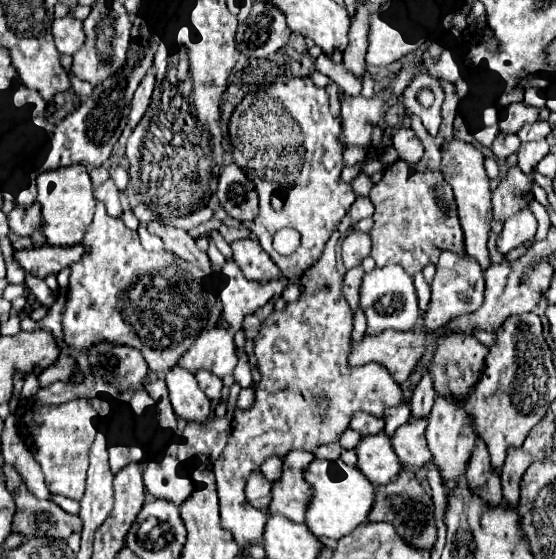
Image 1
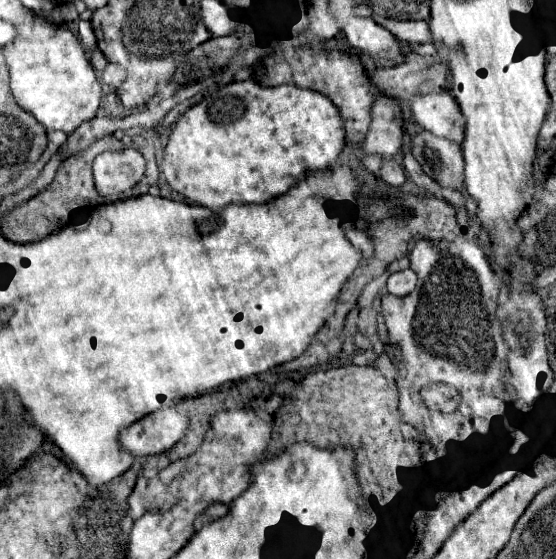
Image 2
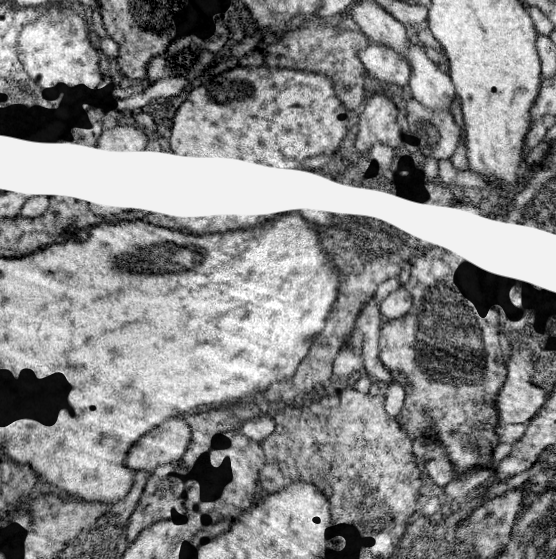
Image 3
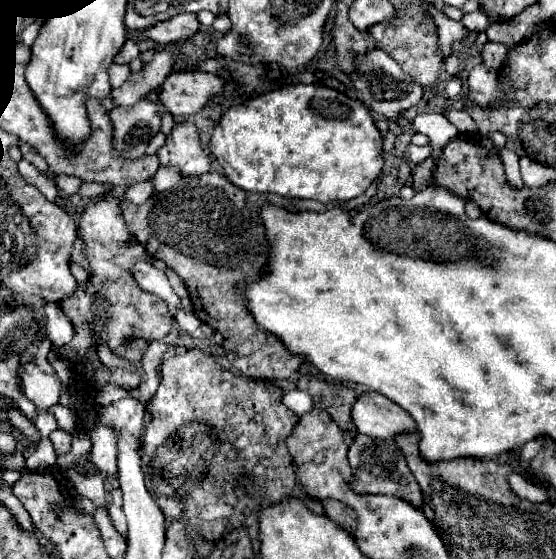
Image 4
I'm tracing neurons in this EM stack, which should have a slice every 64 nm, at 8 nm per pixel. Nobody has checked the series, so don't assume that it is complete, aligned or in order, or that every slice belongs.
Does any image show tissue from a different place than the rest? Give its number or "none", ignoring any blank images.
1

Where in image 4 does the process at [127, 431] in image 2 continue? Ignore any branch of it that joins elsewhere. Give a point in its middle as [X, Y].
[372, 414]

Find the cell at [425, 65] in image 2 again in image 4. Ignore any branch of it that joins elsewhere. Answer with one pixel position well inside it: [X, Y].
[184, 93]

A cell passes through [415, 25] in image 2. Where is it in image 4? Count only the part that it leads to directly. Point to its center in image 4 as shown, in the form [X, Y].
[184, 26]

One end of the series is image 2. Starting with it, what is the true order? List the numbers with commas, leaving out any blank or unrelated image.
2, 3, 4

